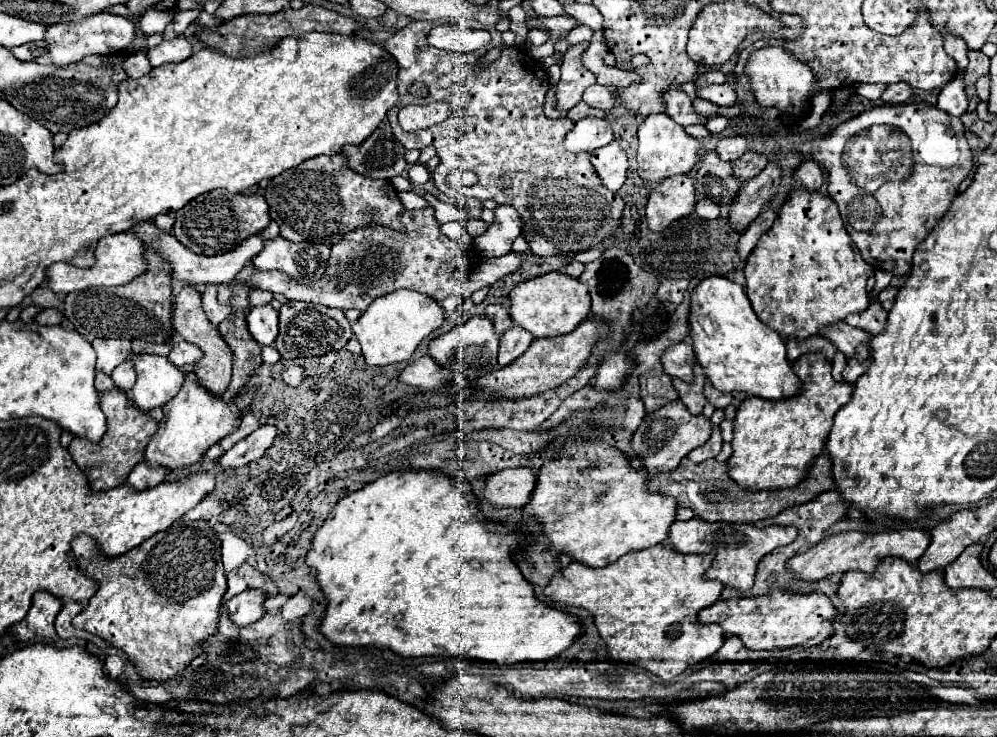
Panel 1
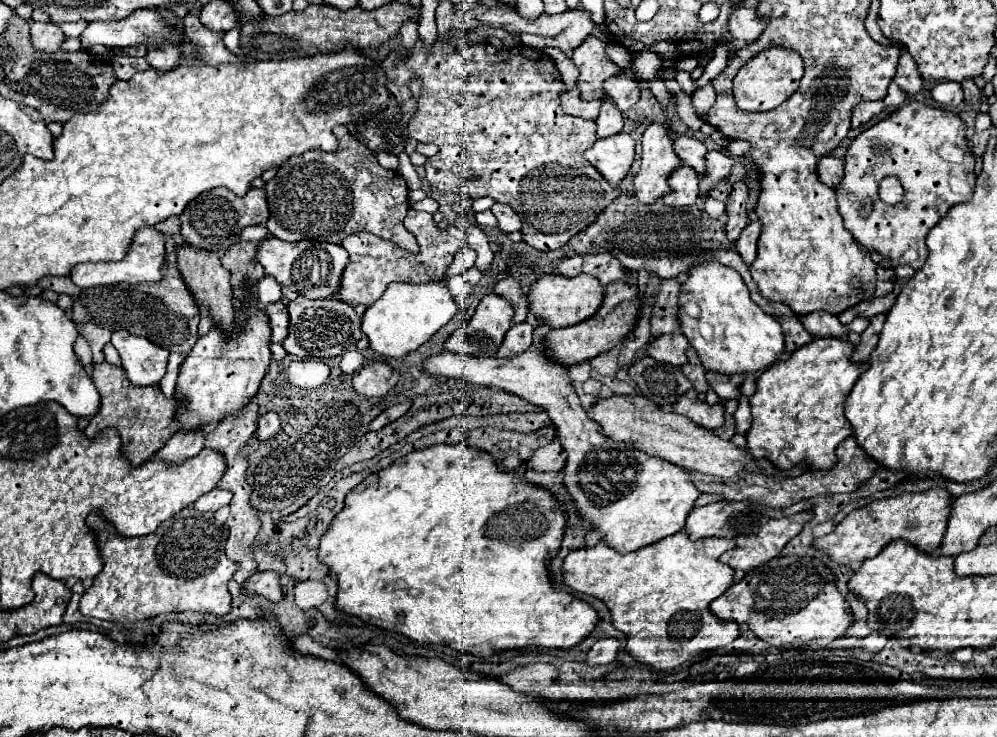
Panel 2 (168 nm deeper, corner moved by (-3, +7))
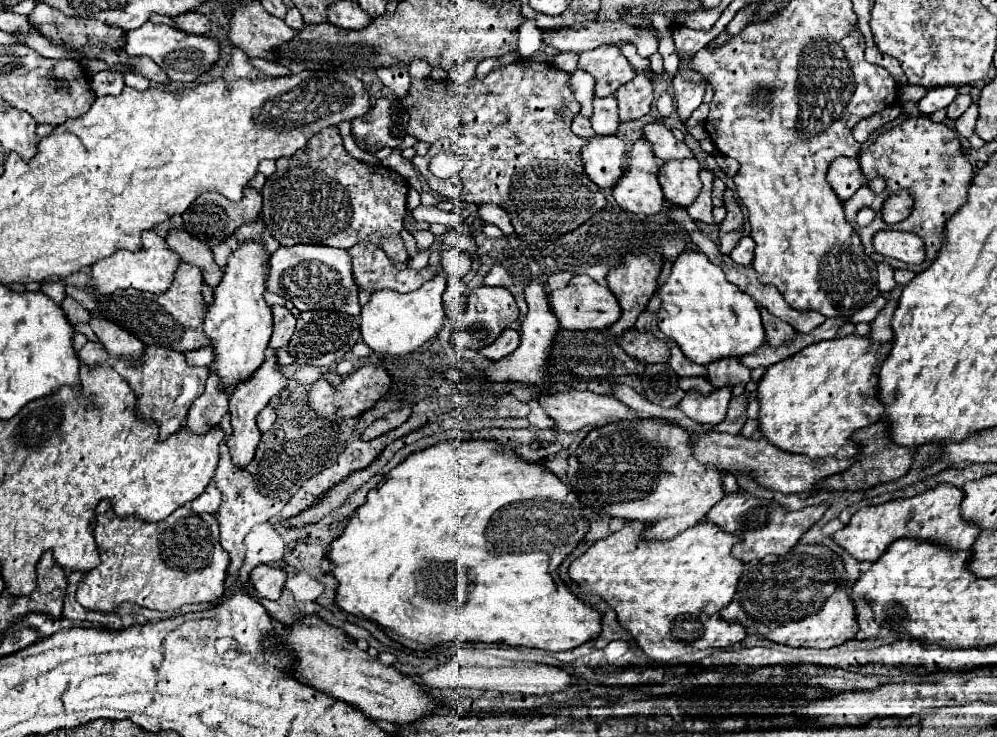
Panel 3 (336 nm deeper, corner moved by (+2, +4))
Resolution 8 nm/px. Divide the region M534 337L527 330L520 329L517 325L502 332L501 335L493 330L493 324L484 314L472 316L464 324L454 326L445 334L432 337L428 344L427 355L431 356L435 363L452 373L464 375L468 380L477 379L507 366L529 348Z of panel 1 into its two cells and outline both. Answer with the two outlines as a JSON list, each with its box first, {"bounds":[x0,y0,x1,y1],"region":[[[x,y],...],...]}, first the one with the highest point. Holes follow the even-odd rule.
[{"bounds":[427,313,500,380],"region":[[[482,313],[472,316],[464,324],[454,326],[445,334],[432,337],[428,344],[427,355],[431,356],[438,366],[449,370],[453,377],[459,373],[468,380],[482,378],[500,368],[498,364],[499,336],[500,334],[493,330],[493,324]]]},{"bounds":[498,325,534,366],"region":[[[517,325],[502,332],[499,336],[498,364],[507,366],[529,348],[534,337],[527,330],[520,329]]]}]

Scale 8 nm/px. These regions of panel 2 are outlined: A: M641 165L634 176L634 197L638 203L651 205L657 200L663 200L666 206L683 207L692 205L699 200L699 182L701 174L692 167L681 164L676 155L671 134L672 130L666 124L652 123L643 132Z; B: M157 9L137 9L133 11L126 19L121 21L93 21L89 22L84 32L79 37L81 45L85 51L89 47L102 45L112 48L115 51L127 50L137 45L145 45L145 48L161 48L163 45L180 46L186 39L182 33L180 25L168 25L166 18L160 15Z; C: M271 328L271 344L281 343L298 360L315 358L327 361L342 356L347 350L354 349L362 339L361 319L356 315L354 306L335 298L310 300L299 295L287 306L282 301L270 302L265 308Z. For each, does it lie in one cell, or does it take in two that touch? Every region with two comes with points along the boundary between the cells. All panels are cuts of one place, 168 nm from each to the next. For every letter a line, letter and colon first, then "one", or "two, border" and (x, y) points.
A: two, border (680, 163), (667, 178), (669, 190), (662, 199)
B: one
C: two, border (287, 306), (289, 314), (288, 332), (282, 343)

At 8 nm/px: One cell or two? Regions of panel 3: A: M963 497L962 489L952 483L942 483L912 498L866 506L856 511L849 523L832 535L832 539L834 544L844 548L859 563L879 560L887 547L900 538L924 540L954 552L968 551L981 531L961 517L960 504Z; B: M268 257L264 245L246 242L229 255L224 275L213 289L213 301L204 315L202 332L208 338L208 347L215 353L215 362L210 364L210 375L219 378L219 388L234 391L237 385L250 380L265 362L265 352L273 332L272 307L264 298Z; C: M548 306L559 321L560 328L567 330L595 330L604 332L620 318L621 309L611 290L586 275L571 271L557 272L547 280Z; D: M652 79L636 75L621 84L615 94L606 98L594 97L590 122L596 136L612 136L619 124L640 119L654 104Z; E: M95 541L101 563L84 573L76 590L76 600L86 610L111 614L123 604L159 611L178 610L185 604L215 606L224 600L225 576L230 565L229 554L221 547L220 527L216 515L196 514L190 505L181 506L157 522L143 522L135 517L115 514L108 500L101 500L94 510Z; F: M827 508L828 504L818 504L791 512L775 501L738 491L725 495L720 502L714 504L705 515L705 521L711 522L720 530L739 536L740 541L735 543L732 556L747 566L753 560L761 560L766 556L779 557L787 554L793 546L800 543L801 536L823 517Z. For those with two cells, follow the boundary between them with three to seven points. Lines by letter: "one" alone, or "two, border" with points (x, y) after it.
A: one
B: one
C: two, border (575, 274), (561, 288), (548, 290)
D: two, border (614, 94), (617, 102), (617, 115), (621, 122)
E: one
F: one

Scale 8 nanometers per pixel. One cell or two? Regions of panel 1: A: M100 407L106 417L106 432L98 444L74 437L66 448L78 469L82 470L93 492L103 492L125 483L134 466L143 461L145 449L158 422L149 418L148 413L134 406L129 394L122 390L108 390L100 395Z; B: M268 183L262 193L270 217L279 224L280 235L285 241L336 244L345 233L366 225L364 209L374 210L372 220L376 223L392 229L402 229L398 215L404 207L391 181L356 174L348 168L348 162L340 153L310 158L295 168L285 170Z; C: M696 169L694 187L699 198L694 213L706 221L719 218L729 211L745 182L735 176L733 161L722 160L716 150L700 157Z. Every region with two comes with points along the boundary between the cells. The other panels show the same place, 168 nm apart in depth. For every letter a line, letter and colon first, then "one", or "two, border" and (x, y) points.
A: one
B: one
C: two, border (699, 197), (707, 197), (714, 201), (723, 212)

